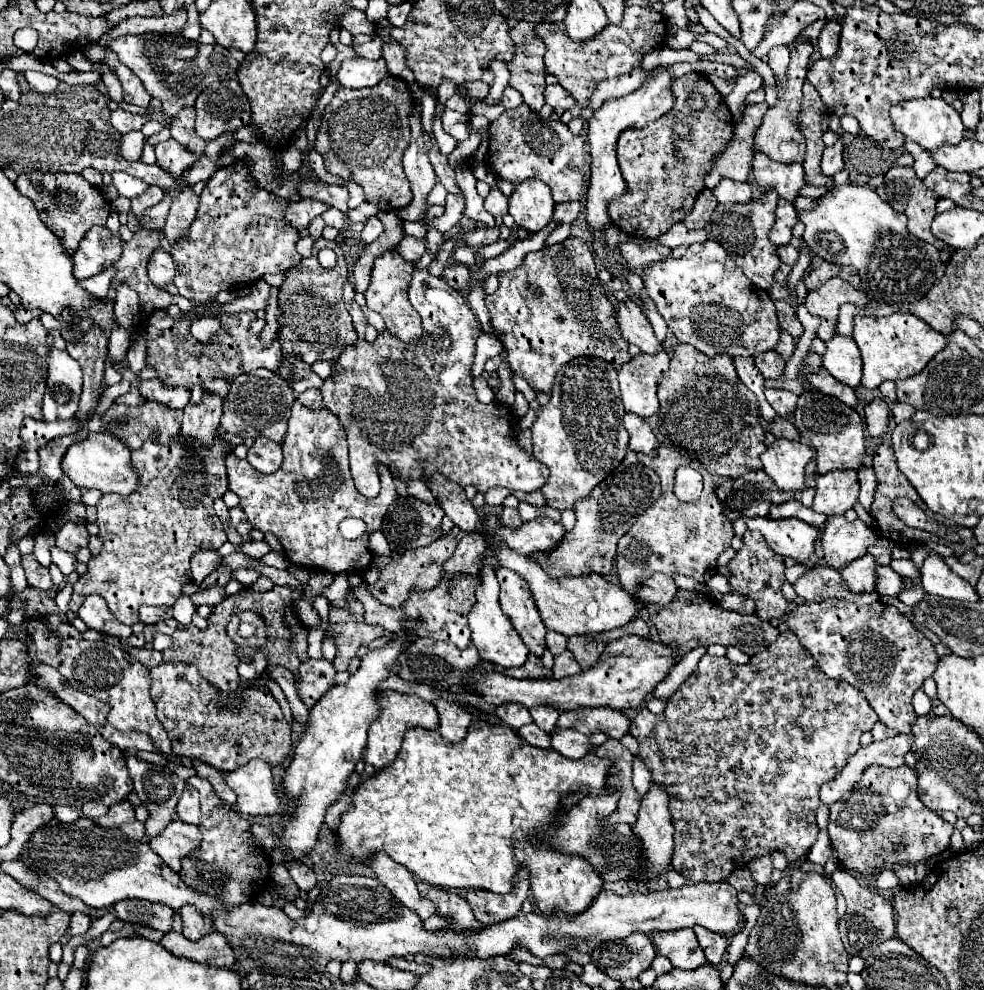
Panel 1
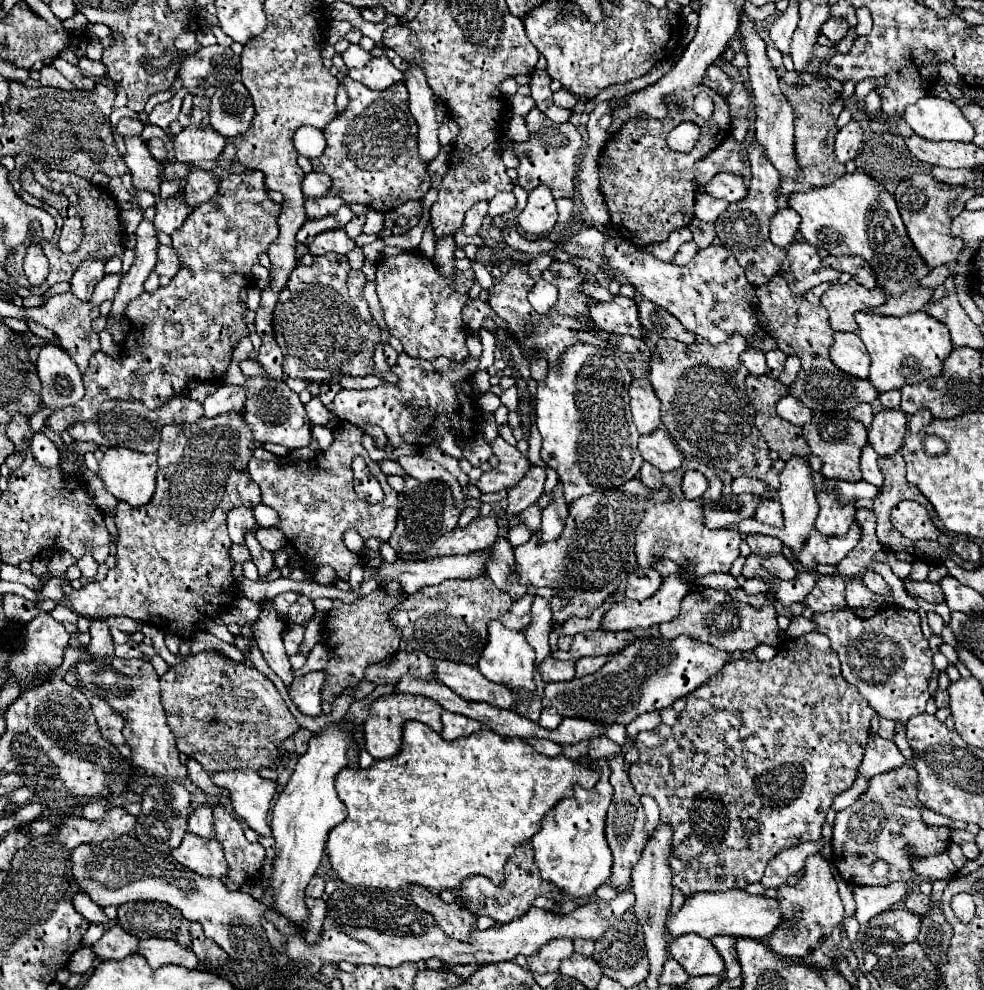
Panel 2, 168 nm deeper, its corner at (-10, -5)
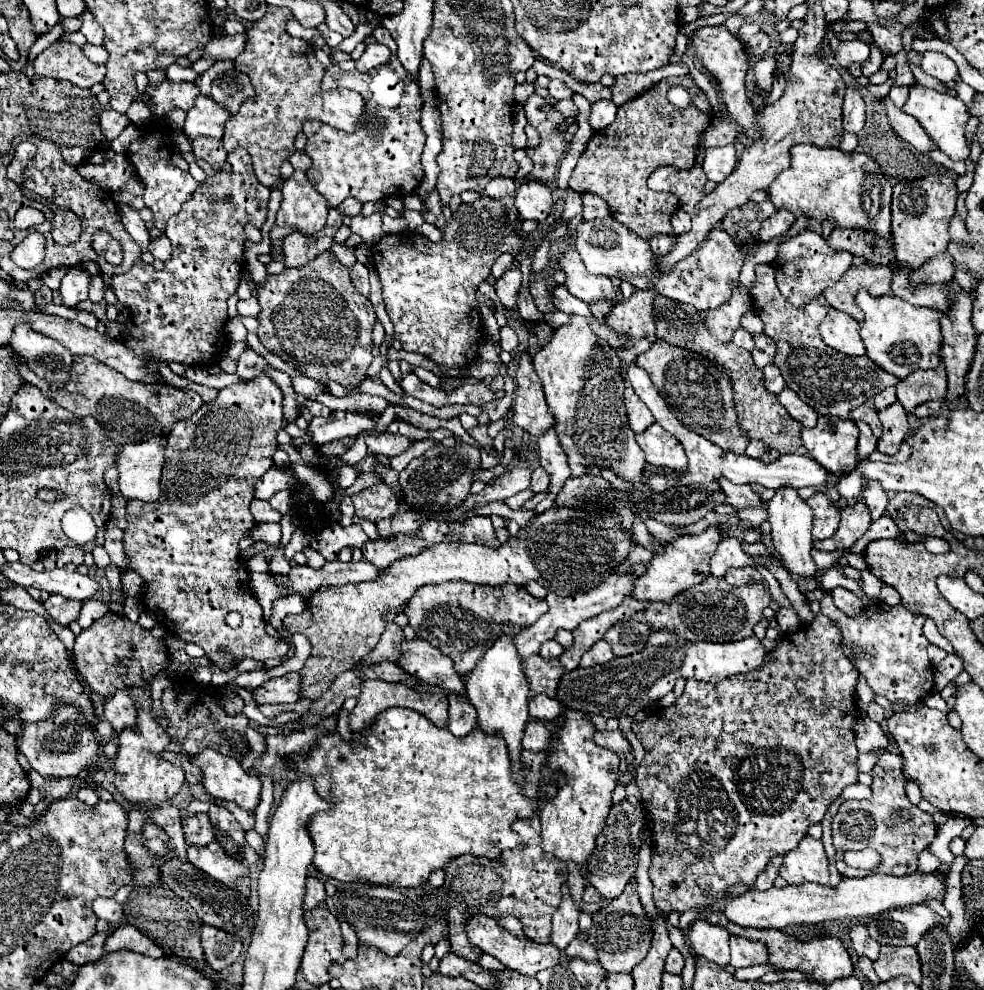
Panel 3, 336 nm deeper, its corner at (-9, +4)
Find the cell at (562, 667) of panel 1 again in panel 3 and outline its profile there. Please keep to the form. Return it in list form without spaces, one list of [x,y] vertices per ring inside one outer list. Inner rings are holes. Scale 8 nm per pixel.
[[[598,641],[596,645],[592,645],[580,661],[580,667],[594,667],[594,665],[604,665],[608,661],[614,659],[614,653],[610,649],[610,645],[606,641]]]

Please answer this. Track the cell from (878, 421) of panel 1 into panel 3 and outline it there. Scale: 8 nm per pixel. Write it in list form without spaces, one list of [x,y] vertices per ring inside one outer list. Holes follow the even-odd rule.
[[[896,401],[890,407],[886,407],[884,411],[878,411],[882,427],[884,427],[884,435],[878,441],[878,451],[886,453],[886,455],[896,455],[900,445],[906,441],[908,435],[908,415],[904,411],[904,407]]]

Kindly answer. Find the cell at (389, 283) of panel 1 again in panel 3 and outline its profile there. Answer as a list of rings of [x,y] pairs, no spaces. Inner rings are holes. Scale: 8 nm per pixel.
[[[478,197],[474,203],[462,203],[458,211],[446,221],[440,243],[432,243],[428,237],[412,231],[384,235],[372,247],[372,259],[380,275],[384,305],[394,323],[394,339],[402,343],[404,351],[420,353],[440,365],[442,369],[468,367],[478,357],[478,343],[482,341],[482,319],[480,305],[476,299],[478,285],[488,279],[494,261],[504,255],[520,255],[524,239],[510,227],[502,201],[492,197]]]

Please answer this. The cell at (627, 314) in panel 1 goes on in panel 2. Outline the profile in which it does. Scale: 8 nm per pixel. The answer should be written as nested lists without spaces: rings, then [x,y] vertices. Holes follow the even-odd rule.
[[[617,294],[611,302],[597,302],[591,306],[591,320],[613,334],[643,338],[643,326],[639,320],[639,310],[633,298]]]

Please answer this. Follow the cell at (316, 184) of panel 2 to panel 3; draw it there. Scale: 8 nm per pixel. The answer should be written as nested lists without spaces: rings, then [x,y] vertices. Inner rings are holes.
[[[294,151],[288,161],[292,163],[294,169],[302,169],[302,171],[308,171],[308,167],[312,165],[312,161],[308,161],[308,155],[302,151]]]

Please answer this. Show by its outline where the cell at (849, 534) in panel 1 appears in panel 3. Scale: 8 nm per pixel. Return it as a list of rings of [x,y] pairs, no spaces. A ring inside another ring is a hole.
[[[872,481],[868,485],[868,489],[864,491],[864,503],[870,507],[870,513],[872,513],[872,519],[880,519],[886,511],[886,505],[888,505],[888,495],[886,491],[880,487],[880,483]]]

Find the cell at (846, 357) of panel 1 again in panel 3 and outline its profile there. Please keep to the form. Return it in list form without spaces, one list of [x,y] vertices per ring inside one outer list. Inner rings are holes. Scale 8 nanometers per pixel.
[[[830,309],[828,315],[822,319],[818,331],[822,335],[822,341],[828,347],[844,355],[846,353],[848,355],[866,355],[864,343],[860,339],[860,325],[848,313]]]

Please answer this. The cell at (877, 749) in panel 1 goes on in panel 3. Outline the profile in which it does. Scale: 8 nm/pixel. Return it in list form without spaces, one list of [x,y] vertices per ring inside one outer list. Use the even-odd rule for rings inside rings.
[[[860,715],[854,725],[854,733],[856,733],[856,747],[860,753],[878,751],[882,747],[888,747],[888,743],[890,743],[890,739],[884,735],[880,723],[872,721],[870,717]]]

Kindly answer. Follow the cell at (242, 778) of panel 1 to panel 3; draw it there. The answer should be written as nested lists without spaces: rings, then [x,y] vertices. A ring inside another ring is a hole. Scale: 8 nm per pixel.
[[[206,749],[192,755],[190,759],[200,767],[202,785],[212,797],[234,801],[246,811],[256,809],[262,783],[258,777],[250,777],[236,757]]]

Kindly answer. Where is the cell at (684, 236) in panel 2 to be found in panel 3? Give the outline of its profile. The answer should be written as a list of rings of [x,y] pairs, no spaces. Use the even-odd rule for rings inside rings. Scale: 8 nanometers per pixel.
[[[678,209],[674,215],[672,215],[672,227],[674,227],[674,233],[680,235],[684,231],[690,229],[690,215],[682,209]]]

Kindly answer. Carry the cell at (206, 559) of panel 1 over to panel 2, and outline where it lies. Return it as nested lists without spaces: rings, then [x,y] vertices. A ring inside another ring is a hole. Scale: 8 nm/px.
[[[233,544],[229,548],[229,560],[231,560],[231,564],[245,564],[251,560],[251,554],[245,544]]]

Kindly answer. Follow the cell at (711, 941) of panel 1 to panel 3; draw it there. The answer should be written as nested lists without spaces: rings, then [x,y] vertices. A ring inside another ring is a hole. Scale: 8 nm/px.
[[[730,937],[730,949],[732,949],[732,967],[750,967],[756,963],[768,963],[768,949],[762,943],[748,941],[744,937]]]

